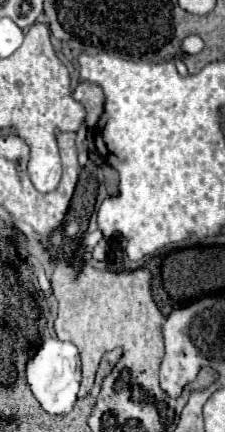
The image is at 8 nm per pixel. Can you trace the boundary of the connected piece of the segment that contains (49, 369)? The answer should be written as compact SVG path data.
M45 338L35 356L27 364L27 380L31 392L39 400L41 408L51 416L65 416L77 404L77 392L81 384L81 358L77 346L59 338Z

